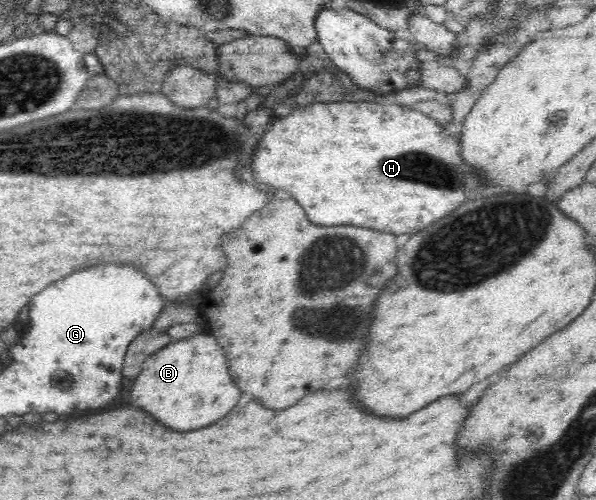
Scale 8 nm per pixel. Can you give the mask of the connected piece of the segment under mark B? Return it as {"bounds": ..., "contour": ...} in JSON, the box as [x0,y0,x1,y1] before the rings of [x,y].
{"bounds":[131,332,241,431],"contour":[[[209,332],[173,340],[145,358],[143,373],[134,379],[131,401],[173,431],[207,427],[225,417],[239,401],[241,389],[229,372],[229,359]]]}

